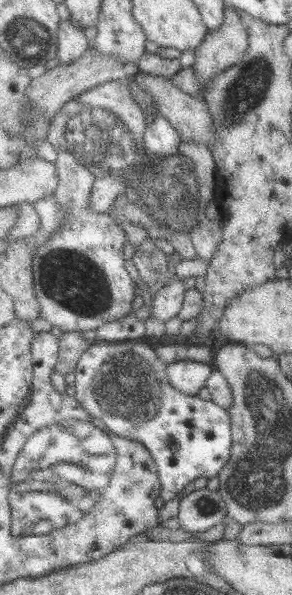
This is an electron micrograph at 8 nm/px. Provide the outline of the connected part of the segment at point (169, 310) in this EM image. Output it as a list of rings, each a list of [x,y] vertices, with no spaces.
[[[175,274],[171,275],[168,282],[154,294],[150,305],[151,317],[164,323],[175,317],[181,309],[185,292],[183,280]]]

